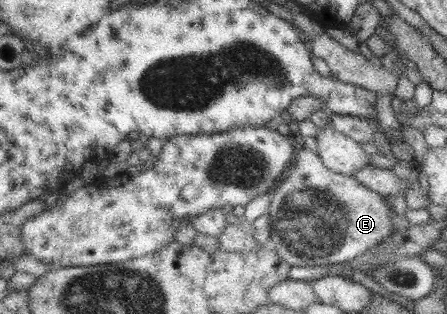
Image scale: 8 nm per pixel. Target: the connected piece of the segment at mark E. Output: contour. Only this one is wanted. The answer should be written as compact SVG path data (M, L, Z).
M300 147L292 165L273 189L269 209L271 246L292 266L325 266L352 261L396 231L391 211L383 195L369 190L353 176L328 169L317 153Z

